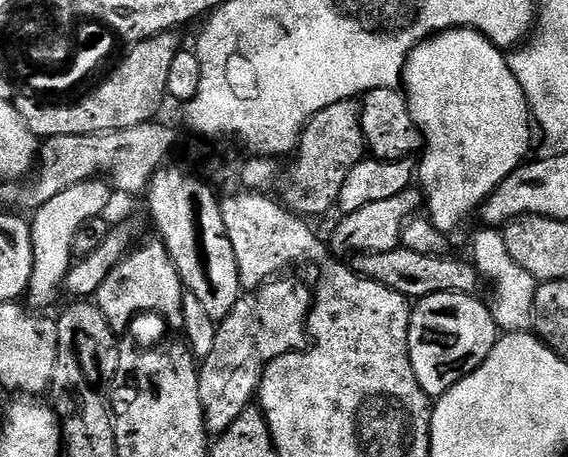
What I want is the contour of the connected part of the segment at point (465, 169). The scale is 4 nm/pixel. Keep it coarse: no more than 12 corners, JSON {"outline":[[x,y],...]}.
{"outline":[[453,27],[408,57],[416,179],[451,233],[530,151],[503,48]]}

